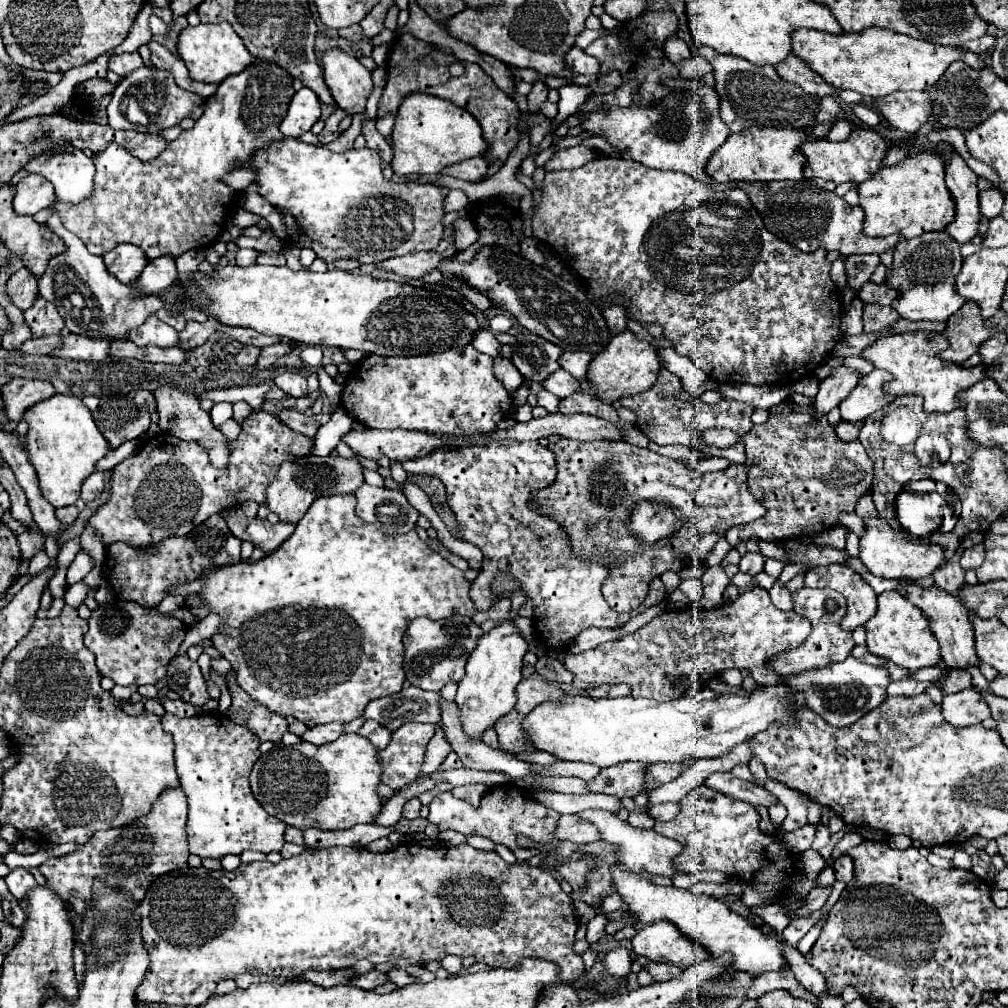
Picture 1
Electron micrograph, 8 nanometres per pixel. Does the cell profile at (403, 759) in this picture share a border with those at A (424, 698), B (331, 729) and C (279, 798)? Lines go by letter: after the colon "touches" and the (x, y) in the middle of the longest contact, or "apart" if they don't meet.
A: touches (414, 722)
B: apart
C: touches (380, 766)

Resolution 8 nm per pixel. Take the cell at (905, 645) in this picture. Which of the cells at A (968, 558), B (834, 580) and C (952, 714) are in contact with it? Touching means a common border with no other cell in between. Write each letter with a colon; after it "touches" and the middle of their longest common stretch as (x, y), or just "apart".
A: apart
B: touches (875, 610)
C: apart

